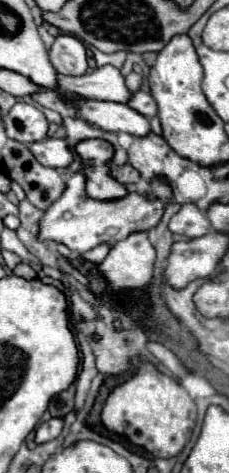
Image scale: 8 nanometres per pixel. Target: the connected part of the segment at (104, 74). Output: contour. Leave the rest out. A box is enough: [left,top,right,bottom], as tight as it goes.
[59,66,133,104]

